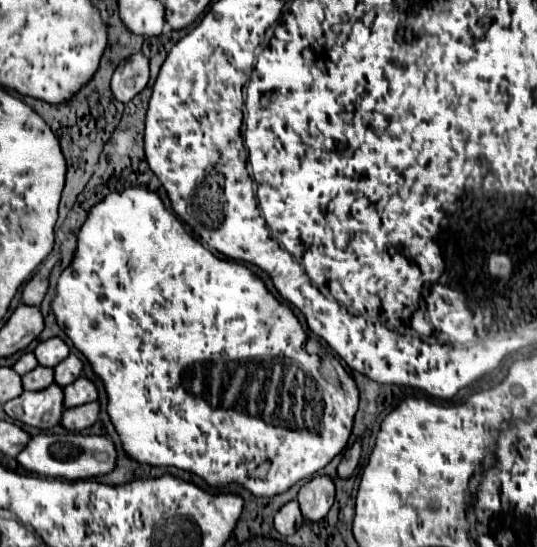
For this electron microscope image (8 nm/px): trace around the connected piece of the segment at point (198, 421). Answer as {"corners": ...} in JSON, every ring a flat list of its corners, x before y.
{"corners":[[128,187,124,191,110,193,102,203,90,209,88,219,78,233,76,257,58,279,52,311,58,325,72,339,74,347,84,353,84,357,92,363,94,373,104,381,108,393,108,413,122,439,124,451,140,463,164,467,174,465,200,475,210,485,224,487,228,483,240,483,256,497,274,497,326,467,348,443,354,413,358,409,358,387,352,375,342,367,340,359,328,349,326,343,310,337,302,329,298,317,284,303,276,301,264,281,248,267,236,261,220,259,196,241,184,229,180,219,164,207,154,191,146,191,144,187]]}

